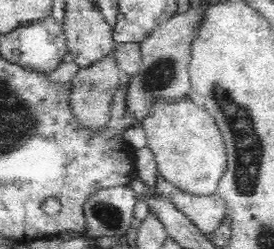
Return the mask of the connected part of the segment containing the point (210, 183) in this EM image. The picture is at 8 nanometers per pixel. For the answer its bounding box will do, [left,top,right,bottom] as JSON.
[139,95,227,196]

